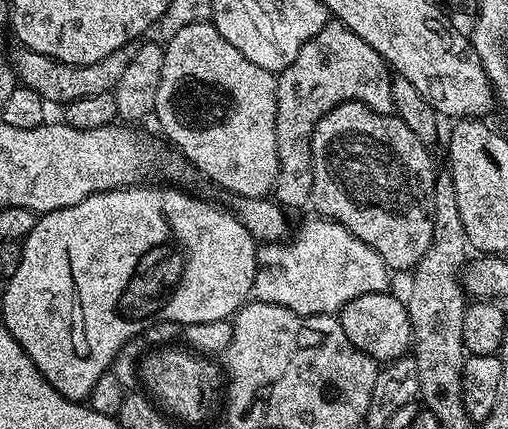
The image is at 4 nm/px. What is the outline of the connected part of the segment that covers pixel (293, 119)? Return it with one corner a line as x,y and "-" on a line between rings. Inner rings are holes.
330,19
325,24
323,31
315,35
307,43
303,43
303,51
295,55
295,63
287,67
282,73
276,74
277,78
277,114
275,115
275,139
279,147
279,172
277,172
277,184
275,186
275,197
286,210
301,209
308,206
311,201
311,187
313,186
313,152
311,141
313,132
323,119
337,105
345,101
358,101
377,113
393,113
393,100
391,99
391,83
393,77
385,60
355,31
351,31
342,21

